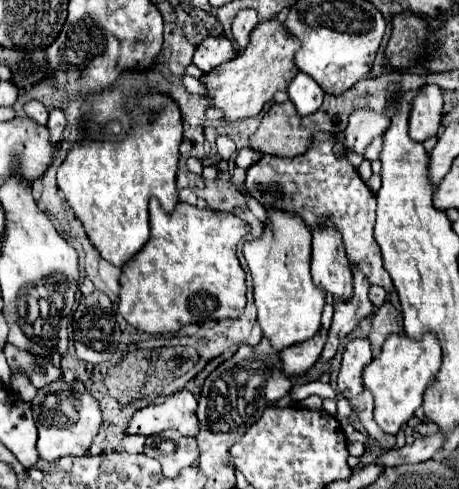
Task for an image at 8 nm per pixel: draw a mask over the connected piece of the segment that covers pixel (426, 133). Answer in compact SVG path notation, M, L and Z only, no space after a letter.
M427 84L419 90L413 100L413 110L409 118L409 134L417 142L425 142L437 136L443 116L443 92L435 84Z

